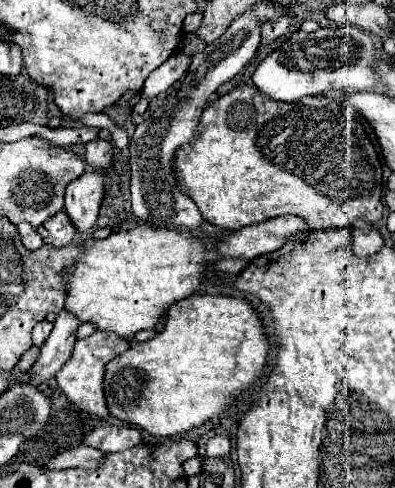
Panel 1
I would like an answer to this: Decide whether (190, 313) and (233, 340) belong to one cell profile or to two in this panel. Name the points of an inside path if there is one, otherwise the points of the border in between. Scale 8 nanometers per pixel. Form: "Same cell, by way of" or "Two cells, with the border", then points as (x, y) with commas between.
Same cell, by way of (191, 335), (218, 344)

